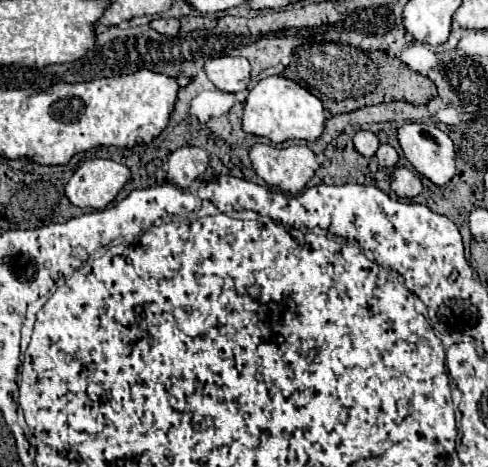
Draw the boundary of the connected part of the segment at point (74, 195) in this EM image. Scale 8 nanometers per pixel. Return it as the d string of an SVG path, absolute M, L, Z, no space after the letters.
M88 159L68 181L66 197L76 207L104 209L130 179L130 169L110 159Z

